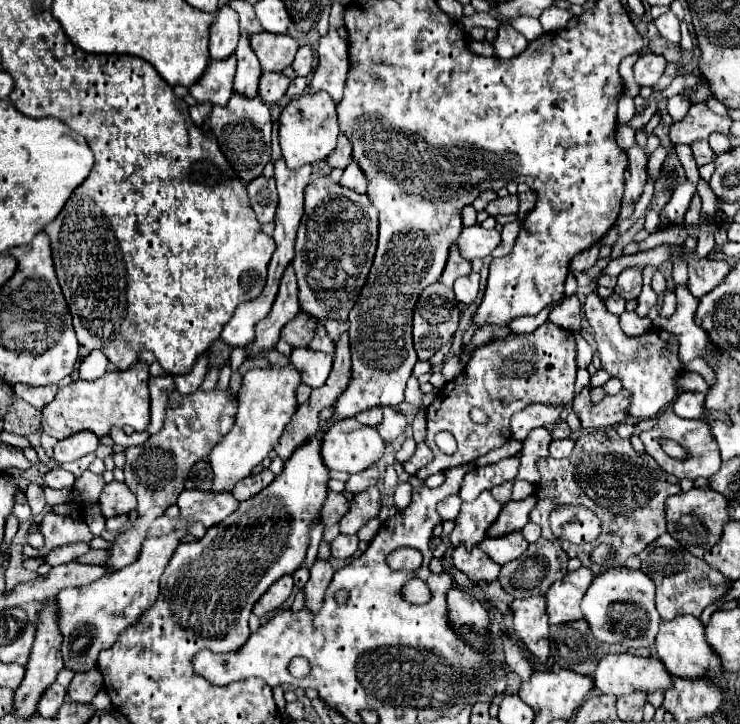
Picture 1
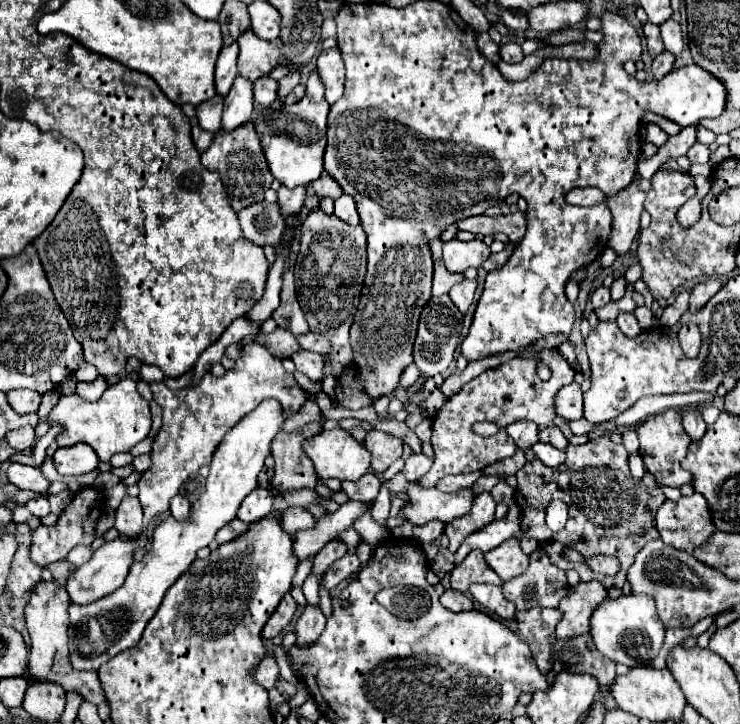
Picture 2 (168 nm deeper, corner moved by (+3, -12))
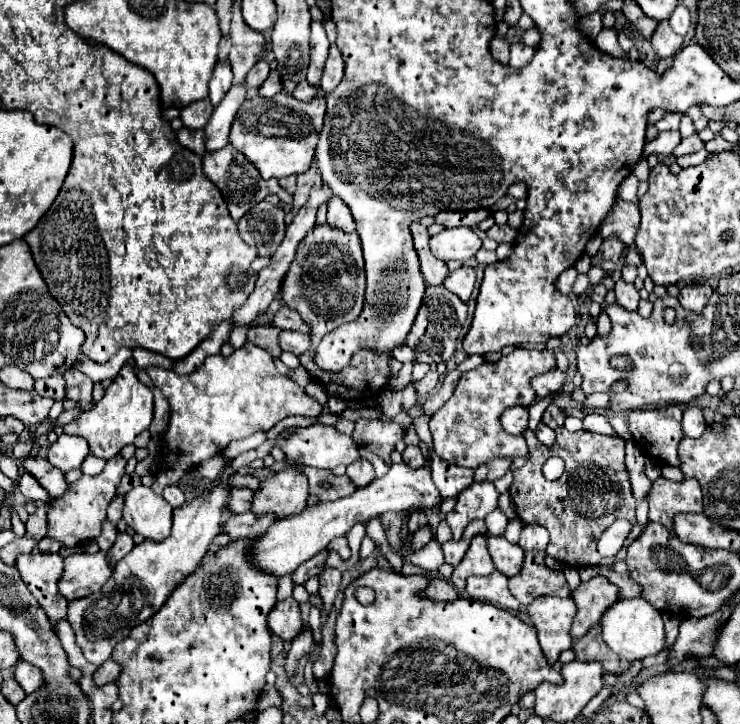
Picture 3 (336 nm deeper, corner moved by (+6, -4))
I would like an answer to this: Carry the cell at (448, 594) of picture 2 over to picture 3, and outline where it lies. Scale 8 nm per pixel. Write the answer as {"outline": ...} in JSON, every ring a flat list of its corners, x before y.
{"outline":[[434,578,434,580,430,580,430,586,426,588,426,596,432,600,448,602,448,600,456,600,458,592,450,582,446,582,442,578]]}

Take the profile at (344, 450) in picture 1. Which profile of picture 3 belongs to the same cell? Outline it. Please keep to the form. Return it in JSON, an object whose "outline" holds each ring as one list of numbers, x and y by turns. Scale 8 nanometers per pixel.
{"outline":[[312,424,308,428,294,428,294,430,286,430,280,438,278,438,278,446,282,448,282,452,286,454,288,460,294,460,298,464,306,464,306,466,314,466,314,468,336,468,336,466,350,466,354,464,360,454,358,454,358,446,354,444,354,440,342,432,338,432,334,426,320,426,320,424]]}

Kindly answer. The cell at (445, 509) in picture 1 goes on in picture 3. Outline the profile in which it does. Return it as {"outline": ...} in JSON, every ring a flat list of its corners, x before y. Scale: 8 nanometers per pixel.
{"outline":[[426,524,426,526,420,526,416,532,414,532,414,540,412,540,412,546,414,548,420,548,420,546,424,546,424,544,428,544,430,540,432,540,432,526,430,524]]}

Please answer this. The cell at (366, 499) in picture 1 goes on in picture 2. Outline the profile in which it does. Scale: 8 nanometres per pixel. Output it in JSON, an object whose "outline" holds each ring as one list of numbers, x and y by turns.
{"outline":[[331,542,327,544,317,556,315,556,315,562,313,562,313,568,311,568,311,574,313,576,323,576,325,568,329,568,337,558,341,558,345,554,345,546,339,546,339,542]]}

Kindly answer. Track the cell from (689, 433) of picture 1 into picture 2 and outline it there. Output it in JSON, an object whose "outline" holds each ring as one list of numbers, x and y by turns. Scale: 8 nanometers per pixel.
{"outline":[[665,410,649,420,645,420,643,424,637,426,637,434,639,434,639,440,641,440,641,448,639,448,639,454,645,462,645,468,649,474,655,476,657,484,659,486,673,486,673,488,679,488,683,484,689,484,691,482,691,472,683,470,681,468,681,460,685,458,687,454,687,448,691,444,691,438,685,434,683,426,681,426,681,414,679,410]]}

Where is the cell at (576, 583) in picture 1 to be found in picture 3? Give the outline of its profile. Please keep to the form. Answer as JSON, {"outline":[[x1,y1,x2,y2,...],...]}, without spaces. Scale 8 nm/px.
{"outline":[[594,576,592,580,582,582,576,590,572,590,572,598,578,612,574,616,570,636,572,640,578,640,578,636,584,636,590,626,598,624,602,612,614,604,618,598,618,588,604,576]]}

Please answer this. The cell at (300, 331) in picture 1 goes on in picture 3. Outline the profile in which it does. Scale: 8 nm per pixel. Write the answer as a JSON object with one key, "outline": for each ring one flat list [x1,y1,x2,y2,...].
{"outline":[[258,324,258,326,252,326,246,334,246,340,264,348,266,352,270,352,274,358,278,358,282,354,280,346,278,346,278,336,280,336,280,328,272,326,272,324]]}

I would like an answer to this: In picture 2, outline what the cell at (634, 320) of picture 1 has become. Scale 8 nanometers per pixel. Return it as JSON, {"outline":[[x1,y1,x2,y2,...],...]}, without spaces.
{"outline":[[619,312,617,324,619,324,621,332,625,336,629,336,629,338,635,338,641,332,641,326,639,326,639,322,637,322,637,318,635,318,633,312]]}

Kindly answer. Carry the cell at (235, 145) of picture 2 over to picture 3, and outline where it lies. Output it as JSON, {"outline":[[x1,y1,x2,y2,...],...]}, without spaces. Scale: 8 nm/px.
{"outline":[[230,142,220,148,220,150,214,150,214,152,206,152,204,154,204,174,220,188,220,192,224,194,226,198,226,204,228,204,228,210,230,210,230,216,238,222,254,204,258,204,260,200,264,200,268,194,278,194,280,190,280,184,276,178,270,178,270,180,264,180,258,172,258,168,248,162,246,156,242,156,242,152,238,148,234,148]]}

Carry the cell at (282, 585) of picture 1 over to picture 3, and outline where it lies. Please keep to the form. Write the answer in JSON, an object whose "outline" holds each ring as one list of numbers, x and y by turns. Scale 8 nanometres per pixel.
{"outline":[[294,598,276,602,274,610,268,616,268,628,282,640,292,640,302,630,300,608]]}

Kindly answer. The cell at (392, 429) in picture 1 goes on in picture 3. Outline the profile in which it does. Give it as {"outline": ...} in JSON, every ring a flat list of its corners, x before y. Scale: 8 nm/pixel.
{"outline":[[358,420,356,430,352,434,354,442,374,454,378,454,386,464,390,464,390,452,396,442,402,440,404,430,394,422,380,420]]}

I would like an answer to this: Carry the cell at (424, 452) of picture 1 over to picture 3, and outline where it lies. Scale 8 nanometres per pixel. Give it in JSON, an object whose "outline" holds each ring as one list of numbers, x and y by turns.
{"outline":[[406,446,406,450,402,452,402,458,410,468,420,468,424,464,424,454,418,446]]}

